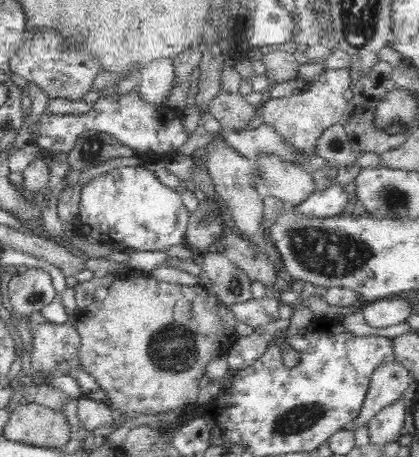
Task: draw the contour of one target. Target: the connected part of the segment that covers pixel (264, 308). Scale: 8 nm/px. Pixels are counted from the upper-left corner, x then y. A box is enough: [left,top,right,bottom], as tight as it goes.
[230,295,280,329]

